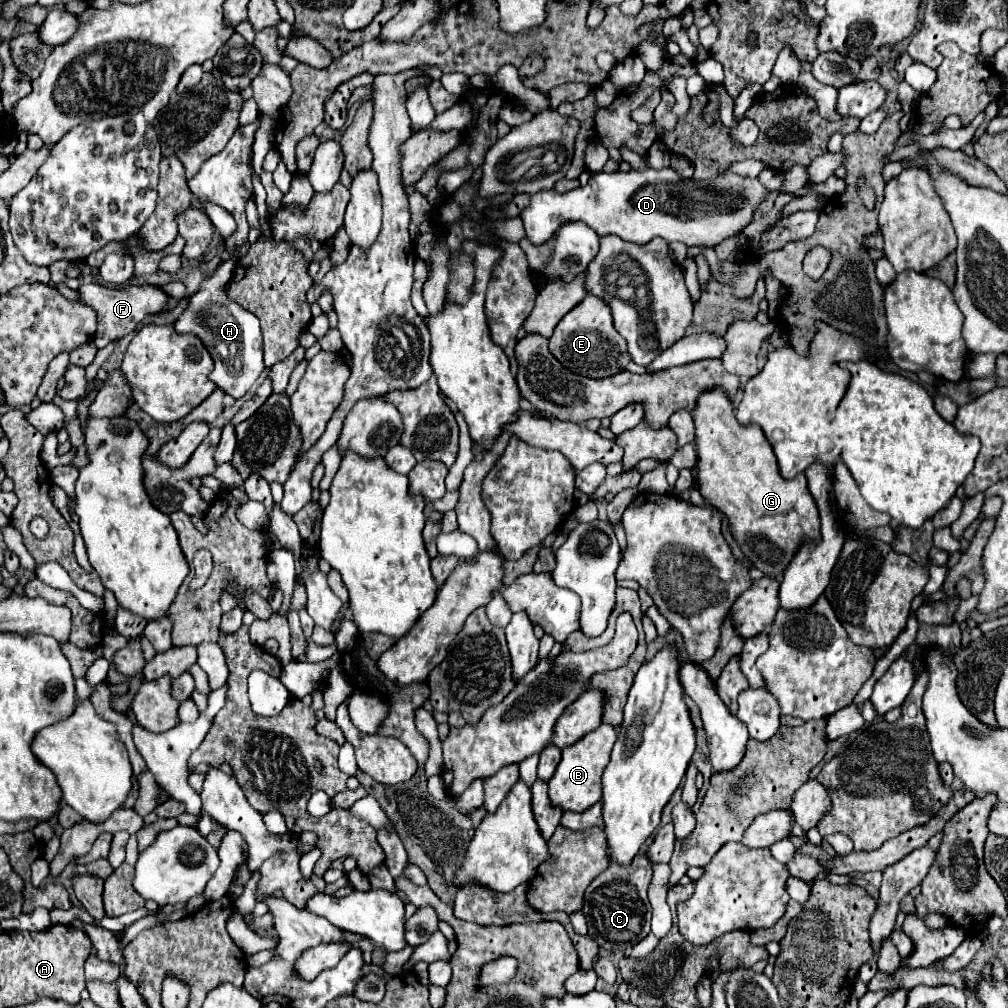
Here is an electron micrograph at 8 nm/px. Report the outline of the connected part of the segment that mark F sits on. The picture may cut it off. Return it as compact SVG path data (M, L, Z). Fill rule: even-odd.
M84 284L76 292L80 296L80 302L94 308L98 314L98 344L96 344L98 348L104 348L112 340L124 338L126 334L134 332L136 326L148 314L156 314L168 302L168 296L158 286L150 286L150 284L142 284L142 286L128 284L128 286L120 286L120 288L110 288L110 286L100 286L100 284Z

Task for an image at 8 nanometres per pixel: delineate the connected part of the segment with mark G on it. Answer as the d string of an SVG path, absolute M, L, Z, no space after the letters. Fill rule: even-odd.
M710 388L698 396L696 408L692 412L696 426L696 484L702 498L720 510L728 518L728 530L734 536L736 544L744 552L744 556L760 568L764 574L780 574L788 562L792 560L798 546L810 538L820 540L820 518L816 502L808 490L808 482L804 474L798 474L792 480L786 480L778 472L778 462L772 452L770 442L764 432L756 424L742 426L734 416L734 406L722 388Z

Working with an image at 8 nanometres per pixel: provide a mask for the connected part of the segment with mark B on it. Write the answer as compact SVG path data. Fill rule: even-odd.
M600 724L600 728L596 728L594 732L586 734L576 744L564 748L562 750L562 760L560 760L560 764L558 764L552 780L548 782L550 804L558 806L562 812L566 812L566 810L584 812L590 806L594 806L596 802L600 802L600 798L602 798L600 776L602 776L604 768L608 766L614 742L616 742L616 730L614 730L614 726Z

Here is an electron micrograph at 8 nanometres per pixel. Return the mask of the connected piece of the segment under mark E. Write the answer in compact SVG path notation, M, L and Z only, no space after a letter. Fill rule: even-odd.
M586 296L556 324L554 334L548 340L548 348L552 356L560 364L564 364L564 368L586 378L614 376L622 372L624 366L630 362L630 356L626 352L626 342L612 324L612 314L608 304L596 296Z

